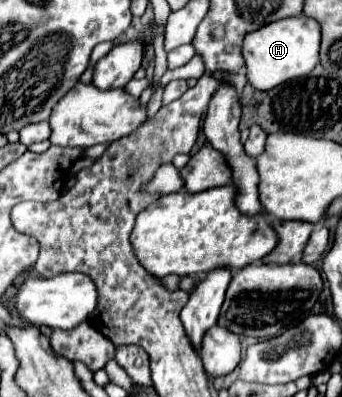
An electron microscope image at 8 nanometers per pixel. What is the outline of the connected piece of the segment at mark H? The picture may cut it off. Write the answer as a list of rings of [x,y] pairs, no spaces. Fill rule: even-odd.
[[[292,16],[270,22],[244,38],[242,46],[248,66],[248,82],[256,90],[272,90],[274,86],[308,76],[318,64],[320,52],[320,24],[308,16]]]

